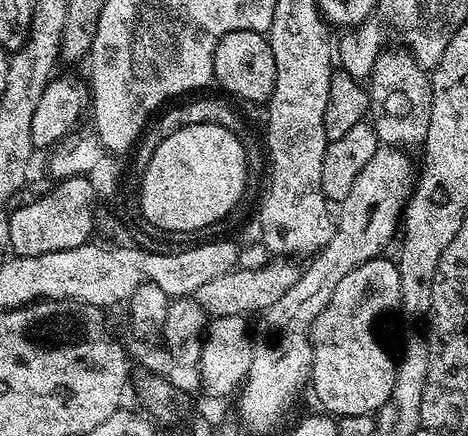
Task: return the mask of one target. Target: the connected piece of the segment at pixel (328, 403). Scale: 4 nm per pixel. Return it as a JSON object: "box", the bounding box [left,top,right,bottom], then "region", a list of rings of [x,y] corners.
{"box":[310,258,401,418],"region":[[[376,258],[357,266],[333,290],[329,306],[321,310],[313,329],[313,366],[311,367],[310,391],[315,391],[324,413],[336,418],[349,414],[375,414],[387,401],[395,381],[396,353],[391,353],[391,335],[397,332],[401,313],[401,278],[394,259]]]}

